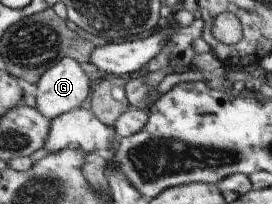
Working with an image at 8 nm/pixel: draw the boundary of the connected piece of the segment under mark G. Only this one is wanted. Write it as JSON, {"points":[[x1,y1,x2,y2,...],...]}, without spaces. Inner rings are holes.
{"points":[[63,58,55,64,49,71,46,71,41,79,37,81,34,90,35,108,39,109,39,113,44,114,52,121,57,117,64,115,73,109,79,109,83,105,83,101,87,99,89,91,91,91,91,74,85,73,83,67,77,61,69,58]]}

